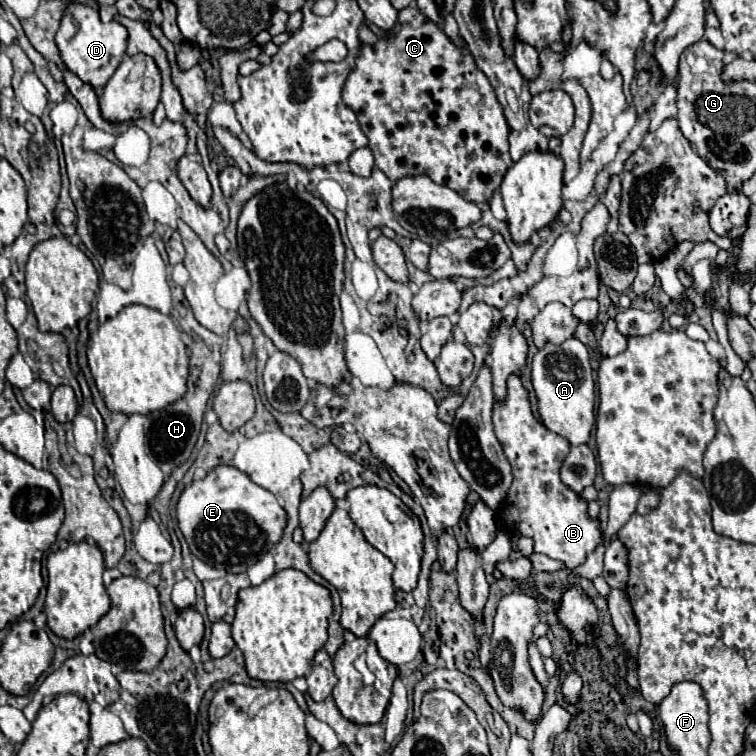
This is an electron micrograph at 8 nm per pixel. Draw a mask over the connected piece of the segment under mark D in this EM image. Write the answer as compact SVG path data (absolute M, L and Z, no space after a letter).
M69 3L61 17L55 43L59 47L61 59L67 65L67 69L79 75L81 81L97 89L109 81L109 77L115 73L121 59L125 57L127 29L115 19L111 19L109 23L103 23L97 7L89 7L85 3Z

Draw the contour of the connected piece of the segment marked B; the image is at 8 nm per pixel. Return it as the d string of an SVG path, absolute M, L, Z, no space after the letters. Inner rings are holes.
M519 375L507 379L505 401L493 403L493 425L513 473L511 489L495 513L497 525L511 535L519 533L521 537L531 537L535 553L559 559L569 569L583 565L587 555L603 543L601 521L589 517L583 495L561 481L559 469L571 445L565 437L549 431L539 419L535 419L529 393Z

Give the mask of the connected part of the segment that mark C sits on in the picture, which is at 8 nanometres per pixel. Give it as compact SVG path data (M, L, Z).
M405 7L399 11L399 33L393 39L379 39L373 45L359 47L355 69L349 73L343 87L343 101L357 115L363 133L369 139L369 149L375 157L375 167L391 181L407 175L427 175L439 185L447 185L463 199L477 205L489 203L499 189L505 171L511 167L509 157L509 125L495 97L495 89L485 73L475 69L471 53L459 49L433 21L419 9Z

